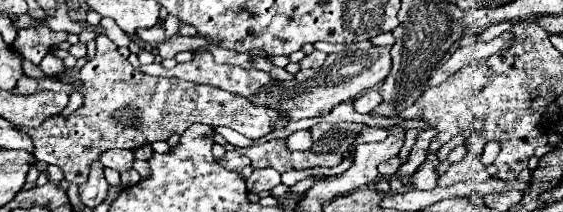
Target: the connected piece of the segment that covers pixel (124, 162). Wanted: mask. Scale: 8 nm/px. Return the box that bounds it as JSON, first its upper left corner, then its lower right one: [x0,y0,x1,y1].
[100,149,134,171]

